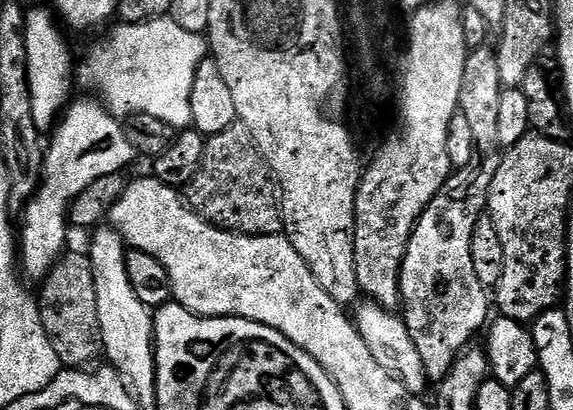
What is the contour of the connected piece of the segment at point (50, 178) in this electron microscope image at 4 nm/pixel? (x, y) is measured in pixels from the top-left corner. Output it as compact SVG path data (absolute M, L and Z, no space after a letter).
M73 99L64 109L62 119L51 133L52 141L46 144L44 168L36 185L36 195L28 201L22 213L24 225L18 228L18 260L23 275L36 282L43 281L66 251L64 243L70 233L70 201L78 198L90 182L106 174L124 172L127 164L134 159L123 123L99 99L89 99Z

